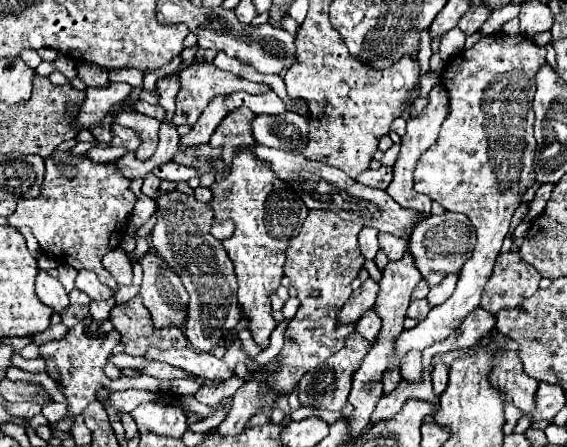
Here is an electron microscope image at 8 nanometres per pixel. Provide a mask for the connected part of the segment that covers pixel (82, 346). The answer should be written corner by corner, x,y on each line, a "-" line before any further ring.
77,324
75,328
69,330
69,334
63,340
45,342
41,346
41,358
53,358
57,362
57,368
61,372
61,384
65,386
63,394
69,400
69,404
67,404
69,414
81,414
85,410
85,406
95,400
95,394
99,388
107,388
113,392
123,390
121,380
109,380
103,372
107,356
111,354
115,344
119,344
119,332
117,330
111,330
109,336
105,340
101,340
101,338
85,336
81,330
81,324

